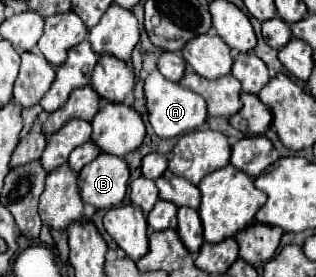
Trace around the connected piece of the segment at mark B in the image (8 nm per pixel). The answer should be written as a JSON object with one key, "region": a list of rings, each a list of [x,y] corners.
{"region":[[[98,155],[78,175],[80,197],[96,209],[110,209],[122,203],[130,179],[130,167],[116,155]]]}

